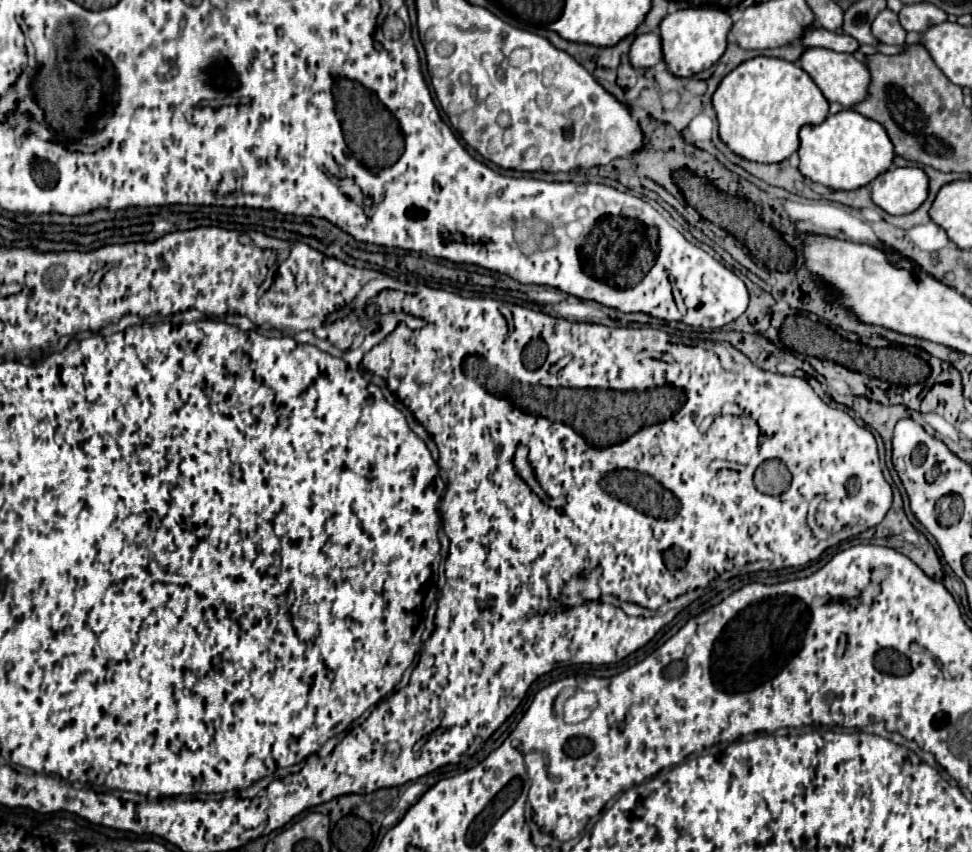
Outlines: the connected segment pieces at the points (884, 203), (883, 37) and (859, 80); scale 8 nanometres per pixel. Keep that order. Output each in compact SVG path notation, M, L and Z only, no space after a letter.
M890 168L872 184L872 202L888 214L910 214L928 198L928 176L922 168Z
M882 10L874 22L872 22L872 34L882 42L882 44L904 44L906 30L902 28L898 14L892 10Z
M810 48L802 54L798 64L818 84L818 88L822 90L822 94L826 96L828 102L838 102L844 108L850 108L850 106L862 102L868 96L870 72L868 72L866 64L858 62L852 54L840 54L840 52L834 52L834 50L828 50L828 48Z

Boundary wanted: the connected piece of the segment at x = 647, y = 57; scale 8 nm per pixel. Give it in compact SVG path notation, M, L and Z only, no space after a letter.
M650 32L638 36L630 48L630 62L636 68L652 68L662 60L662 42L660 36Z

